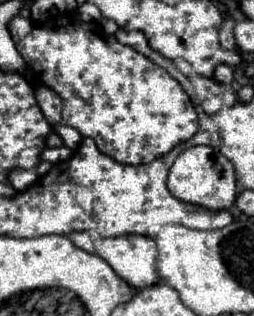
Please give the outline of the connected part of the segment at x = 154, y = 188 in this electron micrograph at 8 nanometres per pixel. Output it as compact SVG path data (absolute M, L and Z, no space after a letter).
M119 30L115 34L115 38L125 44L125 46L131 46L133 50L137 50L139 54L151 58L157 66L165 68L181 86L187 94L191 94L191 100L195 104L195 110L199 112L199 122L201 122L201 128L199 132L189 140L189 142L183 142L179 146L175 146L169 154L149 162L149 164L139 164L139 166L131 166L131 164L121 164L121 162L115 162L113 158L109 158L107 154L99 152L95 142L91 138L83 138L81 146L77 148L75 156L71 156L67 160L67 180L77 184L77 186L87 186L91 188L91 192L95 194L95 206L93 206L93 218L97 220L99 224L99 236L123 236L123 234L143 234L143 236L155 236L165 224L183 224L187 228L197 228L197 230L215 230L215 228L223 228L227 226L229 222L233 222L232 215L229 214L229 210L199 210L199 208L191 208L189 204L177 200L175 196L171 196L171 192L167 190L167 174L169 174L169 168L173 164L173 160L187 148L191 146L197 146L197 144L205 144L205 146L213 146L213 148L219 148L221 146L221 130L217 128L217 124L213 122L213 118L209 114L205 114L201 110L201 104L197 102L195 98L195 90L193 90L193 84L191 80L175 66L173 60L169 58L163 58L161 54L157 54L155 50L149 48L145 36L139 32L139 30Z

